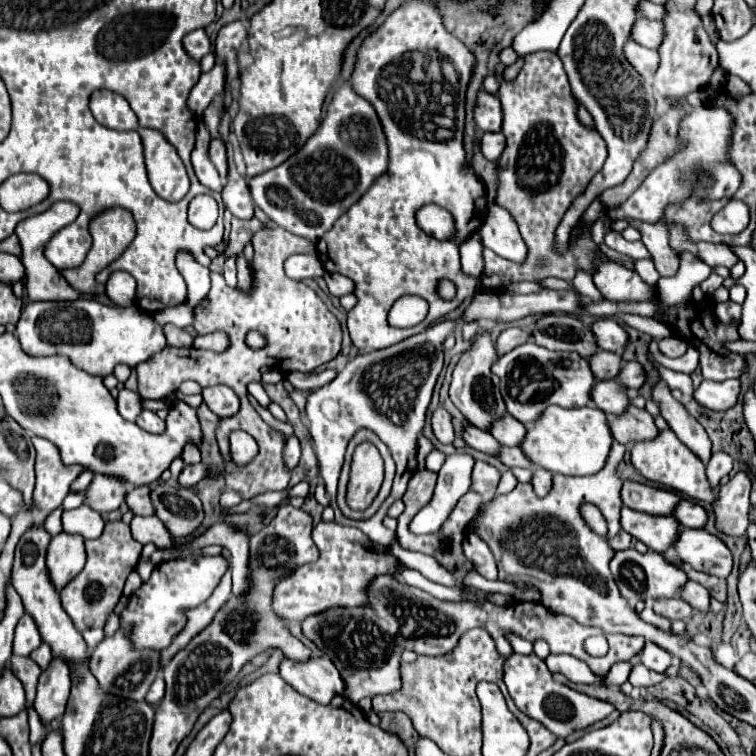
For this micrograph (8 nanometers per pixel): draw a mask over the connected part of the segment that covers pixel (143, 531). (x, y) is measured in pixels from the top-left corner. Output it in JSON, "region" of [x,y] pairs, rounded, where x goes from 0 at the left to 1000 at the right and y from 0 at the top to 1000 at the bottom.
{"region":[[[179,681],[173,689],[173,705],[187,721],[202,718],[208,726],[229,726],[231,724],[229,708],[224,708],[224,700],[218,697],[218,692],[213,692],[213,687],[208,687],[205,681],[202,684]]]}

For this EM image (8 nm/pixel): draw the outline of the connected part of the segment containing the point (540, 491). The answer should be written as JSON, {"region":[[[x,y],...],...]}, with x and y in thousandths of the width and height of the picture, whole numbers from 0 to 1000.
{"region":[[[713,618],[708,626],[705,626],[705,644],[708,644],[708,652],[713,655],[713,657],[721,657],[726,649],[729,649],[729,644],[731,644],[731,626],[729,623],[721,623],[718,618]]]}

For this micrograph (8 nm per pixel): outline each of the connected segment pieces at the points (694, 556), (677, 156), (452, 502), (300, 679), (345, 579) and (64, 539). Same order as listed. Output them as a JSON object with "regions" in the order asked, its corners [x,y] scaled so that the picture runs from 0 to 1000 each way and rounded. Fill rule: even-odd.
{"regions":[[[[901,697],[898,713],[893,718],[898,737],[917,753],[935,761],[962,766],[970,753],[967,726],[943,705],[933,700],[906,700]]],[[[935,136],[911,142],[909,152],[898,163],[898,187],[903,189],[888,210],[866,221],[851,239],[851,245],[827,266],[811,274],[803,284],[808,292],[824,290],[841,290],[853,295],[872,295],[880,290],[880,274],[898,271],[903,263],[903,242],[906,242],[906,261],[911,263],[919,258],[922,263],[956,263],[962,258],[970,258],[980,245],[980,229],[970,224],[964,216],[964,179],[970,173],[970,152],[959,142],[940,142]],[[919,221],[927,221],[927,226],[938,229],[943,242],[938,247],[919,247],[922,231],[917,229]]],[[[602,599],[602,602],[591,604],[589,615],[581,623],[573,660],[544,689],[546,705],[567,708],[567,705],[578,705],[583,700],[583,694],[594,684],[594,676],[599,676],[604,663],[623,644],[626,612],[628,612],[628,607],[618,599]]],[[[435,869],[409,872],[401,877],[374,872],[369,890],[390,914],[425,933],[456,914],[456,901]]],[[[425,689],[414,700],[414,716],[425,729],[425,739],[419,745],[393,750],[364,776],[361,806],[377,821],[401,821],[409,813],[419,813],[440,803],[483,803],[488,795],[485,776],[493,766],[501,761],[530,766],[525,739],[517,726],[488,716],[488,710],[470,697],[451,697],[446,692]]],[[[78,705],[67,713],[62,724],[62,758],[65,769],[75,782],[91,771],[112,747],[112,721],[110,710]]]]}

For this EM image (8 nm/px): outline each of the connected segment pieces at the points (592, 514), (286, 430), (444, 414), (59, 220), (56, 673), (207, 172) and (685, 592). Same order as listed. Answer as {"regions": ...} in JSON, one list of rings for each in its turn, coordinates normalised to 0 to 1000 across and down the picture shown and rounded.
{"regions":[[[[774,665],[774,668],[769,671],[769,681],[774,684],[774,689],[779,692],[779,697],[782,697],[790,708],[800,708],[800,705],[803,705],[803,692],[800,692],[800,687],[798,687],[798,681],[792,679],[790,671]]],[[[328,522],[328,528],[332,532],[332,534],[336,537],[337,541],[340,541],[340,546],[366,570],[366,573],[372,573],[377,581],[382,578],[382,575],[388,575],[388,565],[380,560],[380,557],[369,557],[369,554],[364,554],[351,538],[345,538],[345,536],[333,525],[332,522]]],[[[581,538],[573,552],[570,552],[570,562],[573,562],[573,573],[583,586],[599,586],[602,581],[602,570],[599,570],[599,560],[597,560],[597,549],[589,538]]],[[[70,269],[60,282],[52,282],[46,287],[38,287],[33,292],[28,292],[20,303],[20,311],[28,319],[28,348],[33,353],[33,380],[36,380],[36,390],[41,398],[97,398],[104,396],[107,388],[102,382],[97,382],[89,369],[81,364],[81,358],[75,353],[70,353],[62,343],[60,343],[60,321],[65,321],[65,316],[83,300],[89,300],[91,295],[99,292],[99,287],[104,284],[104,274],[99,274],[97,269]]],[[[70,872],[52,896],[46,922],[46,940],[52,943],[57,959],[67,959],[86,943],[91,909],[91,882],[81,872]]],[[[266,157],[263,160],[263,171],[261,171],[261,192],[258,192],[258,202],[255,202],[255,221],[258,221],[261,237],[271,247],[292,253],[295,250],[292,234],[290,234],[284,218],[276,213],[276,187],[279,187],[279,179],[274,173],[271,160]]],[[[919,769],[906,771],[906,776],[901,779],[901,792],[906,792],[914,803],[925,808],[938,808],[938,782]]]]}

